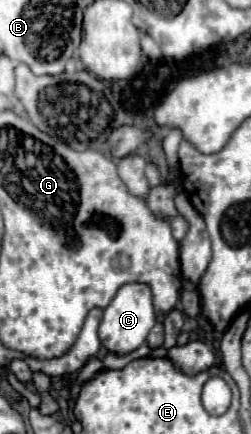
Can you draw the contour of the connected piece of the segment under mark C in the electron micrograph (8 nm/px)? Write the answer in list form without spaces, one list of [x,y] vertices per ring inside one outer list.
[[[129,283],[117,291],[115,299],[105,309],[103,321],[99,325],[99,339],[109,353],[127,355],[145,343],[147,333],[151,331],[153,325],[155,325],[155,311],[153,311],[151,289],[141,283]]]

